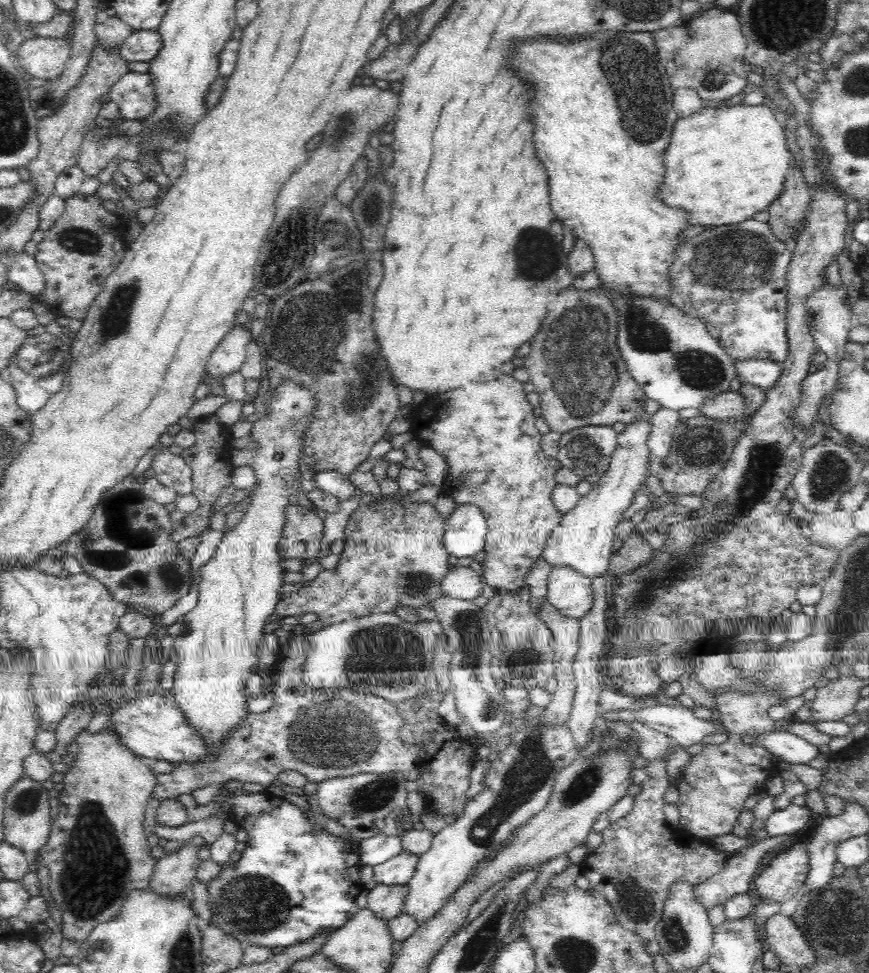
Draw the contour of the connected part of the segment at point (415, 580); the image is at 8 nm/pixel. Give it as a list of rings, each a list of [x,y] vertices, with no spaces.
[[[399,488],[397,495],[381,493],[379,498],[373,497],[369,503],[358,504],[358,508],[348,516],[343,532],[343,550],[337,566],[319,572],[305,587],[284,597],[276,606],[275,614],[285,618],[317,612],[324,625],[334,625],[370,614],[392,613],[400,606],[418,608],[420,600],[426,602],[443,596],[440,586],[450,566],[449,554],[442,539],[446,518],[442,517],[434,504],[412,501],[408,498],[410,493]]]

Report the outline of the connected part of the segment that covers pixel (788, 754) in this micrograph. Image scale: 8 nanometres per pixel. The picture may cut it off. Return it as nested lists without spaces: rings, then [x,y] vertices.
[[[789,731],[764,733],[761,740],[776,759],[790,765],[809,765],[820,754],[816,746]]]

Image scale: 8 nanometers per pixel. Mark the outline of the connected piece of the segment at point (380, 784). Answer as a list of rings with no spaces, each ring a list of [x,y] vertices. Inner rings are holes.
[[[392,771],[328,778],[319,783],[315,798],[322,812],[347,828],[353,840],[361,841],[379,834],[402,838],[409,830],[414,829],[416,820],[406,803],[409,792],[406,789],[406,782],[408,782],[407,772]]]

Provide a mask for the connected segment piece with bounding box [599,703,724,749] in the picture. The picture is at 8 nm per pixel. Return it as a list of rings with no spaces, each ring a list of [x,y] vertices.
[[[658,703],[635,713],[632,713],[630,709],[599,713],[608,720],[618,720],[618,718],[626,722],[641,720],[652,730],[671,736],[674,743],[682,745],[684,749],[699,743],[706,734],[724,732],[720,720],[704,721],[697,718],[692,711],[685,705],[670,706]]]

